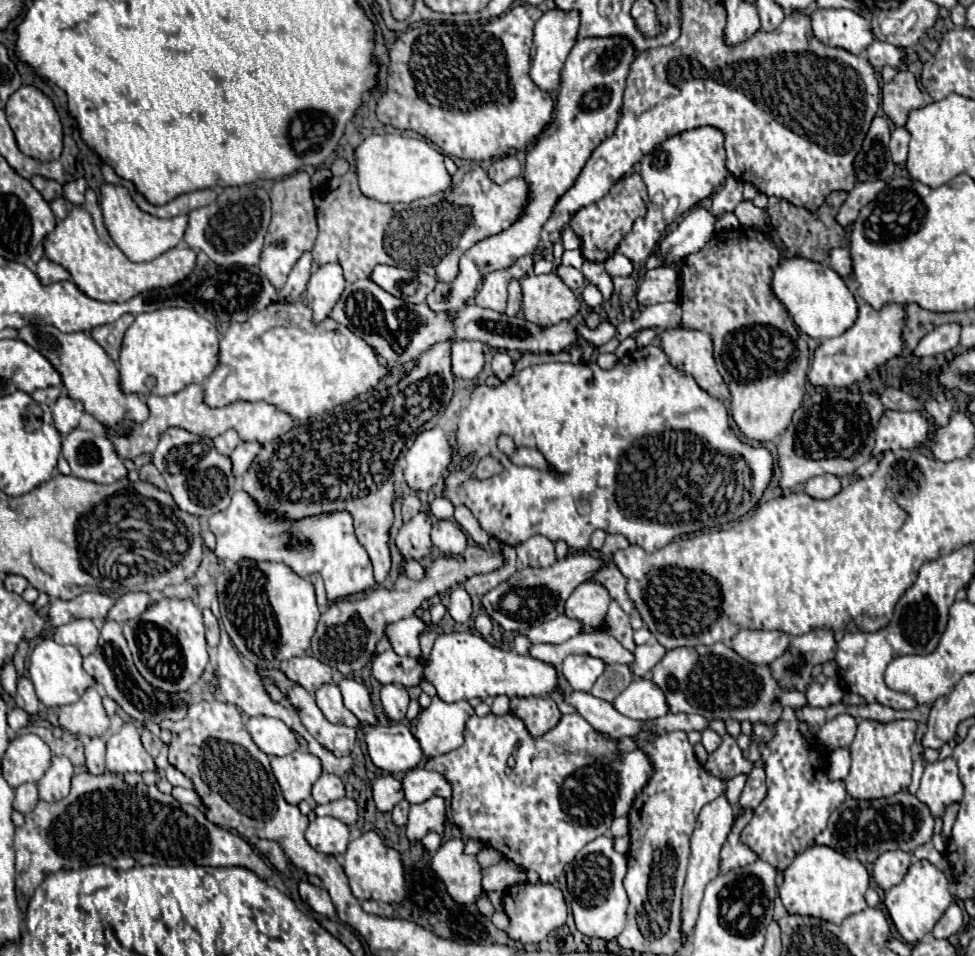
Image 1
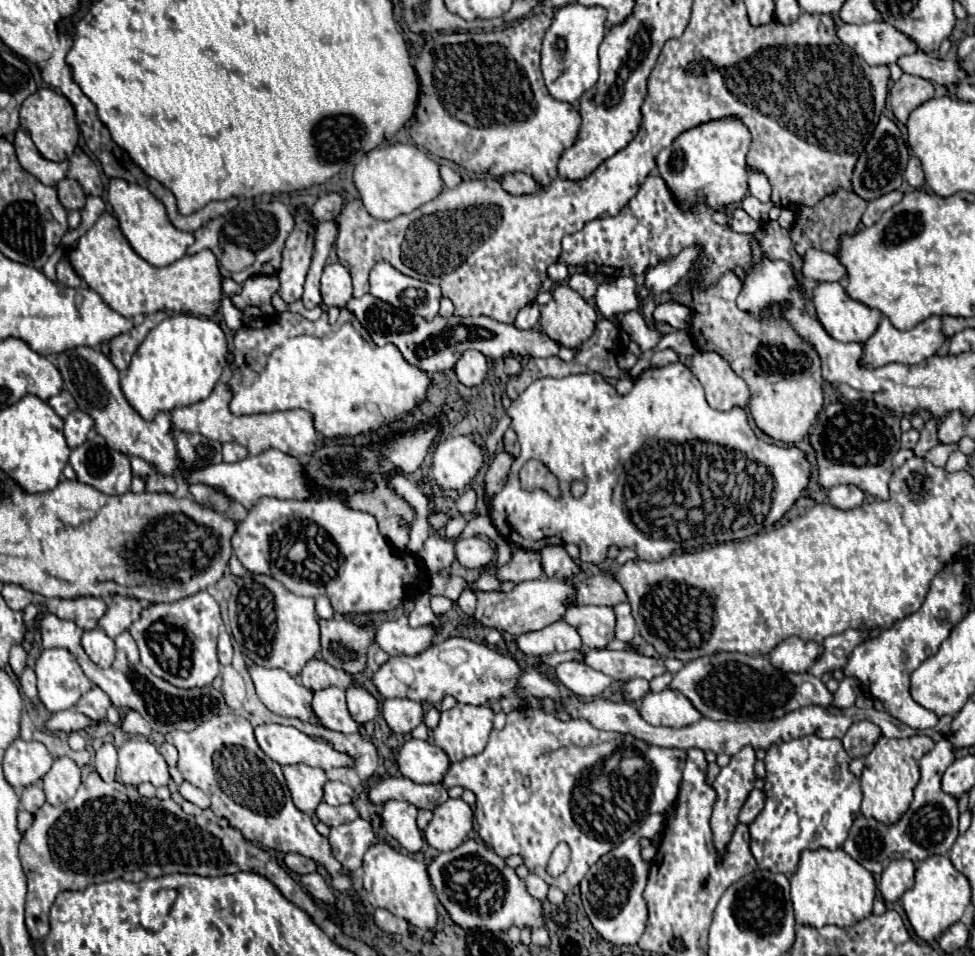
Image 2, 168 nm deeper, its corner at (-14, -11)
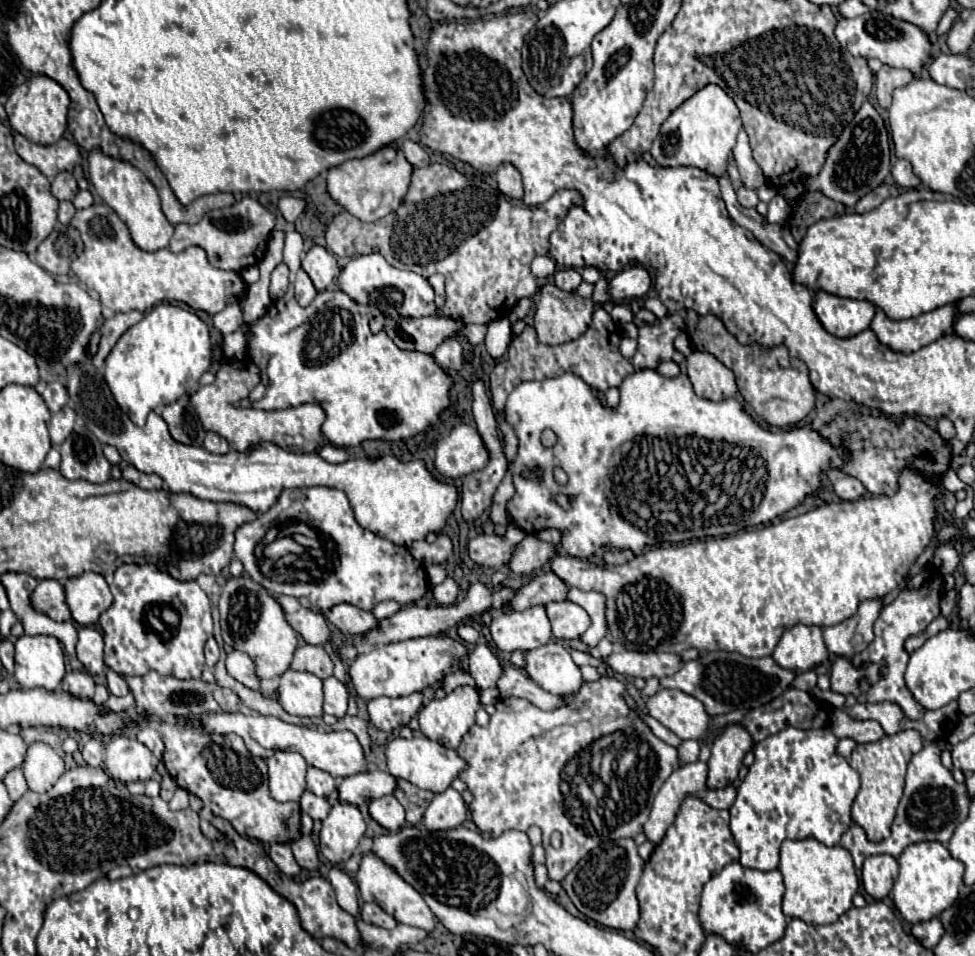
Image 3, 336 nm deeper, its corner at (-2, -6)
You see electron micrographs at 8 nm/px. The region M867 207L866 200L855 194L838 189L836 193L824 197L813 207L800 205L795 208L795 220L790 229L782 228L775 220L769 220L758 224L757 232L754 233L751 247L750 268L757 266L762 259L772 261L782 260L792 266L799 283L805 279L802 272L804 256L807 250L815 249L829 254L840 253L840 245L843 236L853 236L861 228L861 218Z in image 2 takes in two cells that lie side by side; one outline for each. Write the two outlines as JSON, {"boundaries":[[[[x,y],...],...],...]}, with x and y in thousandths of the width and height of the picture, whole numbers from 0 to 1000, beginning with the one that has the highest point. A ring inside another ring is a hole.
{"boundaries":[[[[859,198],[857,202],[845,206],[834,217],[821,214],[815,218],[815,230],[809,240],[815,264],[825,271],[828,262],[836,260],[850,266],[862,265],[862,256],[865,247],[875,247],[883,238],[883,228],[889,217],[888,209],[877,203]]],[[[787,229],[782,234],[777,234],[776,243],[771,248],[769,258],[769,280],[776,278],[784,270],[792,273],[802,272],[812,278],[819,296],[826,292],[823,285],[824,271],[815,264],[809,240],[802,238],[797,231]]]]}

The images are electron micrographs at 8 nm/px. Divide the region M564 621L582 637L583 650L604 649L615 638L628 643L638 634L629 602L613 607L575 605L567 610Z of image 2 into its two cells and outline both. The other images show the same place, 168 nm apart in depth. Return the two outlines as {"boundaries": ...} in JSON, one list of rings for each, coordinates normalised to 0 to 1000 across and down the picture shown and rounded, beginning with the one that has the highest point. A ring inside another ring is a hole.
{"boundaries":[[[[638,630],[638,632],[629,634],[629,637],[632,644],[631,667],[644,673],[654,663],[646,632]]],[[[590,633],[582,638],[578,650],[597,666],[598,680],[619,679],[631,668],[632,644],[627,634]]]]}

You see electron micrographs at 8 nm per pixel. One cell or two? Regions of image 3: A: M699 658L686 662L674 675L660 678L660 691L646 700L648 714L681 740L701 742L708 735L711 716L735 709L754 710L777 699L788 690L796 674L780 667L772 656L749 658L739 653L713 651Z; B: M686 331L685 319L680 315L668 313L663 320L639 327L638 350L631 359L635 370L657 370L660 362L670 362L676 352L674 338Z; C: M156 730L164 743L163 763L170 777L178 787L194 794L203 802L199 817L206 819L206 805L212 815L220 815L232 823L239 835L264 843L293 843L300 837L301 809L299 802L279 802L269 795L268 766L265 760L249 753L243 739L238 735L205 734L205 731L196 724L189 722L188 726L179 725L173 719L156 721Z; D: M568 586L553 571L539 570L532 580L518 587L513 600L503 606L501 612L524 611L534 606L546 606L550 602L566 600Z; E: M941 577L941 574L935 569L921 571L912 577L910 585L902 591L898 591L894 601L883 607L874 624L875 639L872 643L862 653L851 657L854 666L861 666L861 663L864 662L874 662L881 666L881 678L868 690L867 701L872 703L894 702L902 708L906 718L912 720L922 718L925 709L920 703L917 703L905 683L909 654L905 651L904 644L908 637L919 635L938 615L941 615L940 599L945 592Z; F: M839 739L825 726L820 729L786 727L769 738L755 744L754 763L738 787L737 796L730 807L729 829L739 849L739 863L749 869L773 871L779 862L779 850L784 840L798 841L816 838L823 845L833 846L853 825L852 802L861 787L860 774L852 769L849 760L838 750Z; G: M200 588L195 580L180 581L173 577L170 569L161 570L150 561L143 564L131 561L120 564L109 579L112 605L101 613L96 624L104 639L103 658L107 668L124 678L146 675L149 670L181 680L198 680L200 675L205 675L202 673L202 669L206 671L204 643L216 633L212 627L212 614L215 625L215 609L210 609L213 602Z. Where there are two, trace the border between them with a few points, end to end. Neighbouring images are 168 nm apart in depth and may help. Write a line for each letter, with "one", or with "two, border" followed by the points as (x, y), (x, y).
A: two, border (661, 688), (678, 688), (695, 696), (710, 716)
B: one
C: one
D: one
E: one
F: one
G: one

